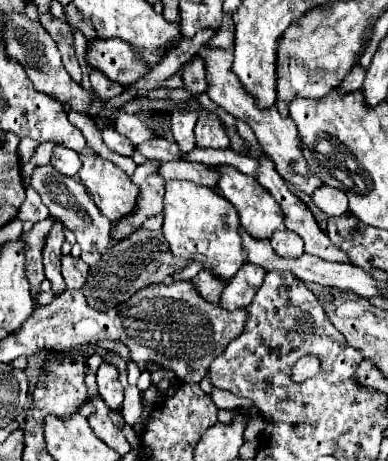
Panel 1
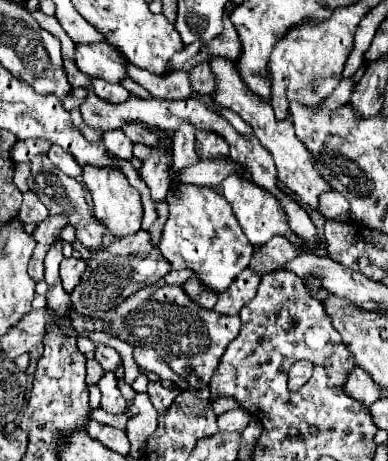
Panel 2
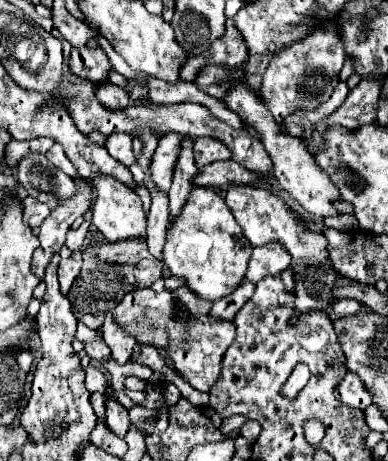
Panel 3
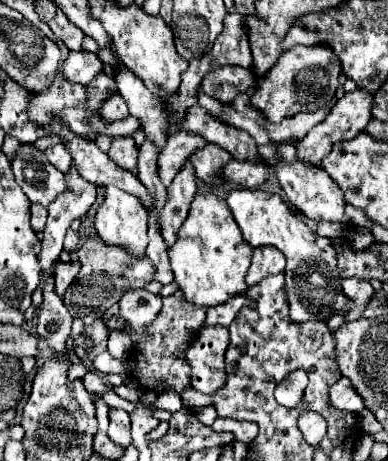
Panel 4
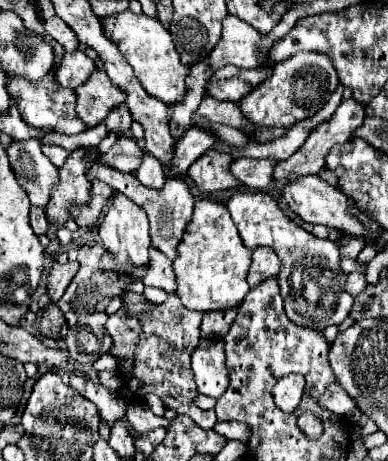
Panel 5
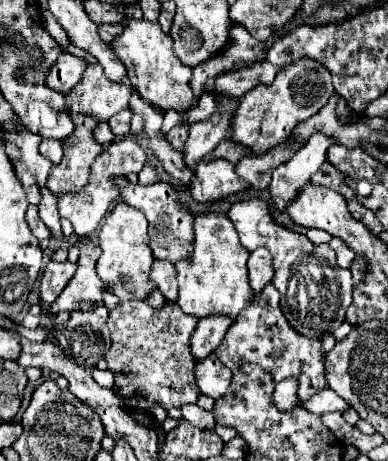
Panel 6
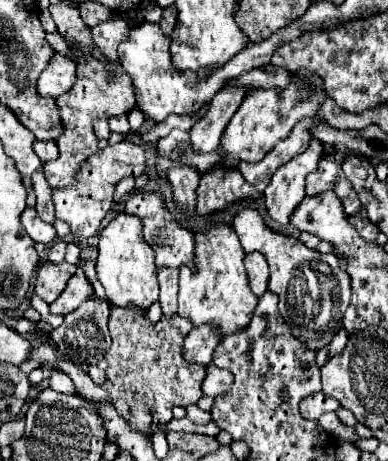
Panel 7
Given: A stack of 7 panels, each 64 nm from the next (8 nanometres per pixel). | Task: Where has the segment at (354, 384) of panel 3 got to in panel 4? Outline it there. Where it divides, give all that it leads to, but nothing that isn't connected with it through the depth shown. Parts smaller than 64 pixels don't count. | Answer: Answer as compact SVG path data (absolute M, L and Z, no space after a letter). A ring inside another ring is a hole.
M348 378L338 380L330 388L330 404L338 410L348 410L348 412L362 412L364 410L364 398L352 388L352 382Z

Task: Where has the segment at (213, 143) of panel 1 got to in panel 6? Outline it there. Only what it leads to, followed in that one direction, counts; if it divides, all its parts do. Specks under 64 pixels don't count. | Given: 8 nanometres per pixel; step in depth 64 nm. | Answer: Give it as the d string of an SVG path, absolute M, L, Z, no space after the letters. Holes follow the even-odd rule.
M224 158L200 160L192 176L192 196L196 202L212 202L248 188L248 182L234 174L234 164Z

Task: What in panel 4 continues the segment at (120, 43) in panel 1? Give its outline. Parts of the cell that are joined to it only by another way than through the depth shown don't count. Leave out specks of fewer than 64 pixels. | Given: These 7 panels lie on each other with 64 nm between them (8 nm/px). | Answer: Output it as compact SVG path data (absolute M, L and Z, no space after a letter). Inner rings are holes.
M70 52L66 62L62 64L62 74L70 82L80 82L80 84L90 84L96 74L104 70L104 64L96 52Z

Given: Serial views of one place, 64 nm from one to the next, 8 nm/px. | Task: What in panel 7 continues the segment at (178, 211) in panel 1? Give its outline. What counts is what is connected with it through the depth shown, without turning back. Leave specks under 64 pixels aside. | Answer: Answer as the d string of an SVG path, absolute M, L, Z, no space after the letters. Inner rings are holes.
M212 224L194 234L194 244L194 268L180 268L178 314L192 320L194 326L212 322L220 328L222 336L244 328L252 318L258 298L248 288L248 278L244 272L246 252L240 248L234 228L230 224Z

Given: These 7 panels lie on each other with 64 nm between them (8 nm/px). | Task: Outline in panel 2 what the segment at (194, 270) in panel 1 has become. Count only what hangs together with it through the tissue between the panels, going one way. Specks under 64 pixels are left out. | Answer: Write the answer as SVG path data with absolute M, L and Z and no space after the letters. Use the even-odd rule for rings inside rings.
M183 269L180 271L172 270L164 277L164 280L169 285L176 285L176 284L184 284L186 280L191 277L194 277L195 273L190 269Z

